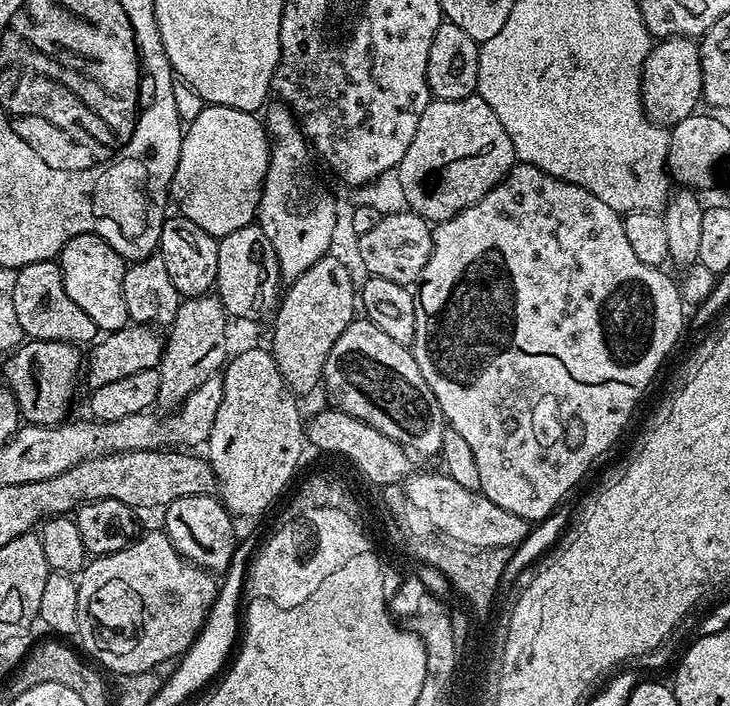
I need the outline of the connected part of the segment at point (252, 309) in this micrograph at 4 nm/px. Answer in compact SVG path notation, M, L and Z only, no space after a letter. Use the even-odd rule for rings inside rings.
M253 222L247 224L244 228L239 228L234 230L230 234L219 237L218 240L218 278L216 279L216 287L214 289L215 295L219 296L221 302L224 304L224 311L229 317L237 316L240 320L252 320L255 316L260 316L264 311L269 308L269 310L275 309L278 304L278 291L276 292L276 287L281 287L282 281L280 278L280 263L278 258L274 254L274 246L270 246L270 238L266 238L266 234L260 229L259 223Z

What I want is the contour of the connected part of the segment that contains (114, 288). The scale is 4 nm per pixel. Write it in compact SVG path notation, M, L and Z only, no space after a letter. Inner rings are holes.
M87 232L78 234L66 242L66 246L58 257L62 282L66 286L66 294L74 298L74 302L90 317L90 322L101 333L116 332L129 323L126 310L126 294L122 294L122 282L126 262L98 234Z

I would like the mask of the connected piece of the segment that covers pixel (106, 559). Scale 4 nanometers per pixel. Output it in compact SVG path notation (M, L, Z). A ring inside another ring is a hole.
M157 530L140 538L133 539L114 554L89 559L78 576L79 647L97 665L105 664L112 674L150 672L167 660L175 661L183 656L202 630L218 591L217 577L190 563L170 542L167 532Z

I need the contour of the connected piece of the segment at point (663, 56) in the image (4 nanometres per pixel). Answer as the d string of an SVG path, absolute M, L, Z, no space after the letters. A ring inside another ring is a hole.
M670 36L653 43L644 59L644 74L640 78L640 95L644 101L644 113L649 120L661 126L682 122L701 107L704 87L700 49L695 39L687 36Z

